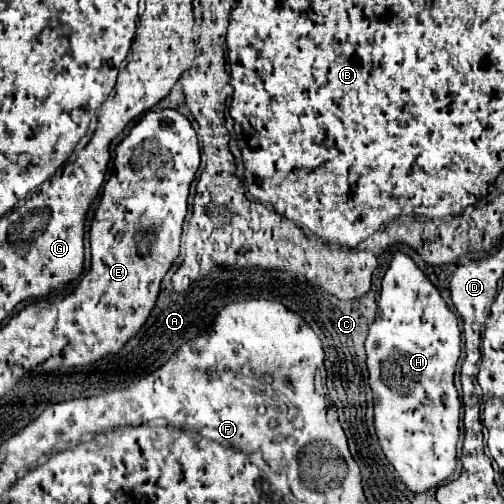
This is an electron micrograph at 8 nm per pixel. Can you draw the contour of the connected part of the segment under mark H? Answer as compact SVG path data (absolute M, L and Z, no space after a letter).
M396 252L390 268L382 278L378 314L366 338L366 364L368 382L374 392L374 426L378 442L388 462L396 468L398 476L412 492L424 492L430 486L438 486L456 470L460 398L454 386L454 372L462 352L460 340L462 332L458 328L458 318L446 306L438 288L428 280L428 276L414 264L410 256Z

